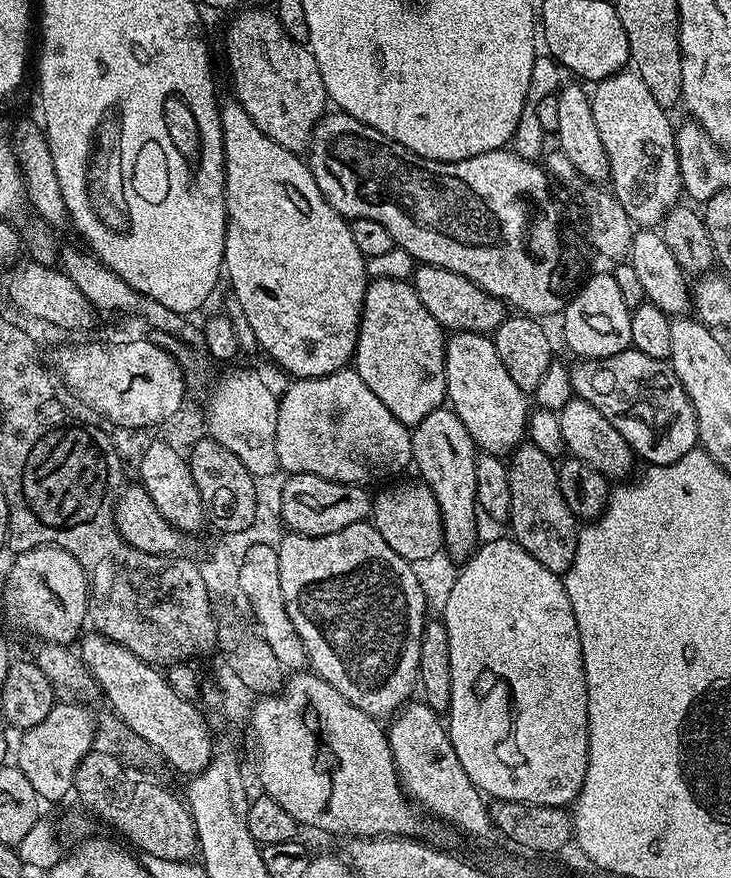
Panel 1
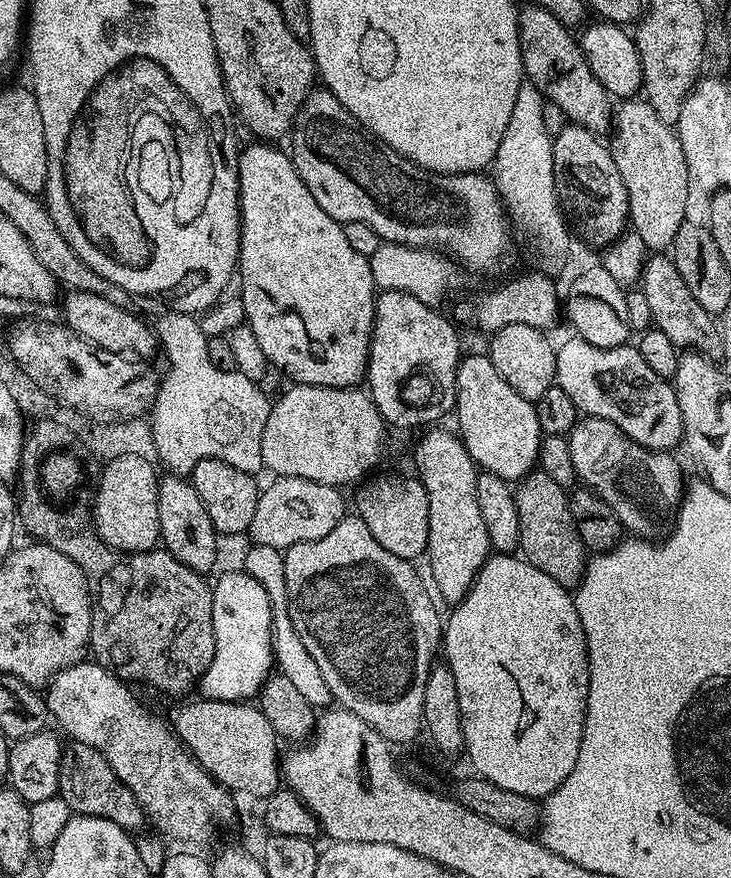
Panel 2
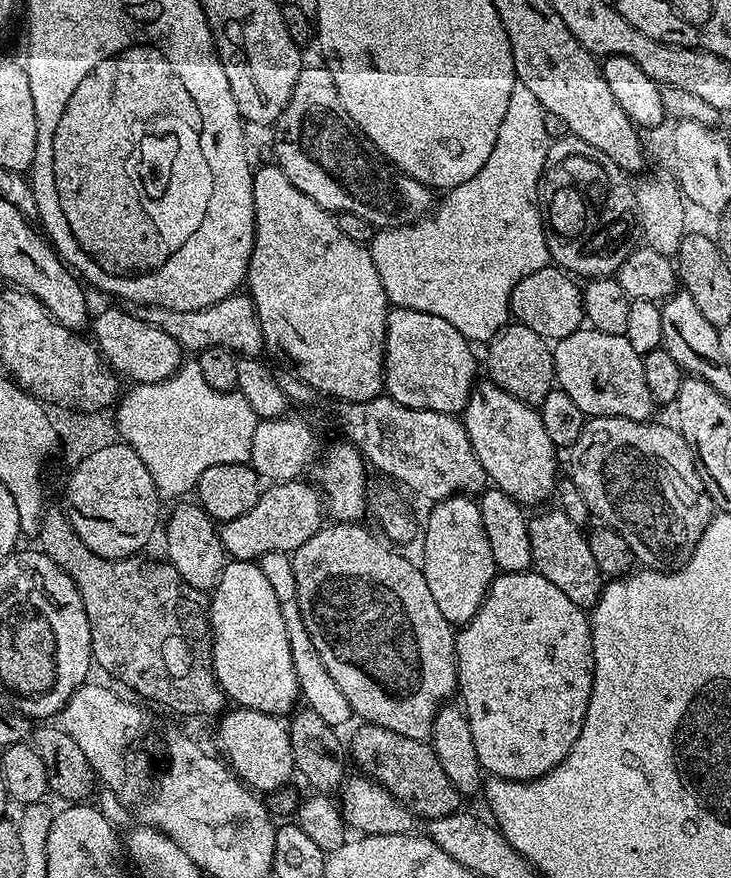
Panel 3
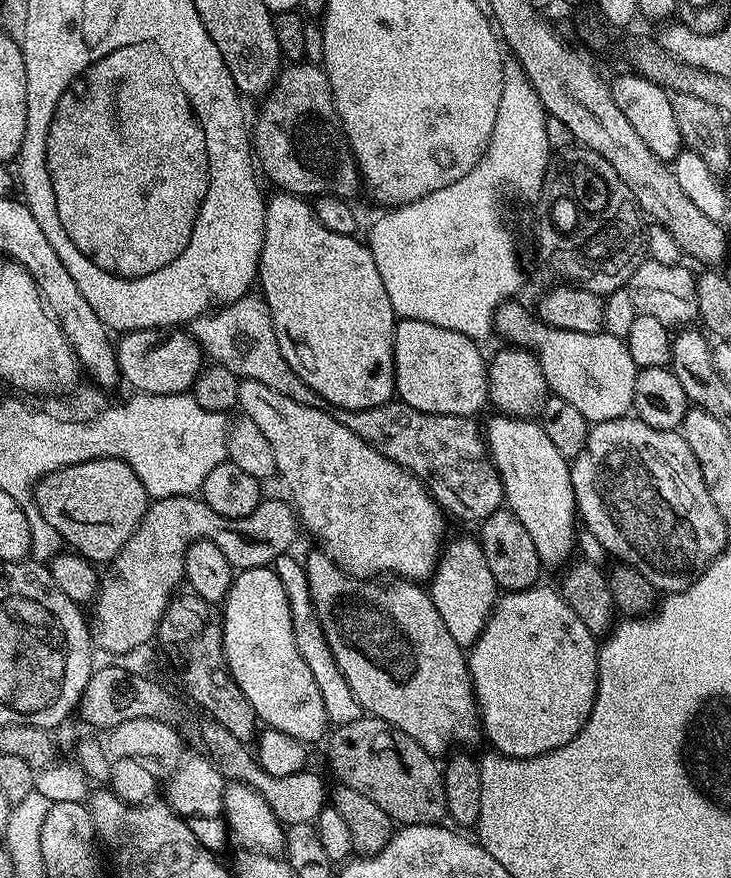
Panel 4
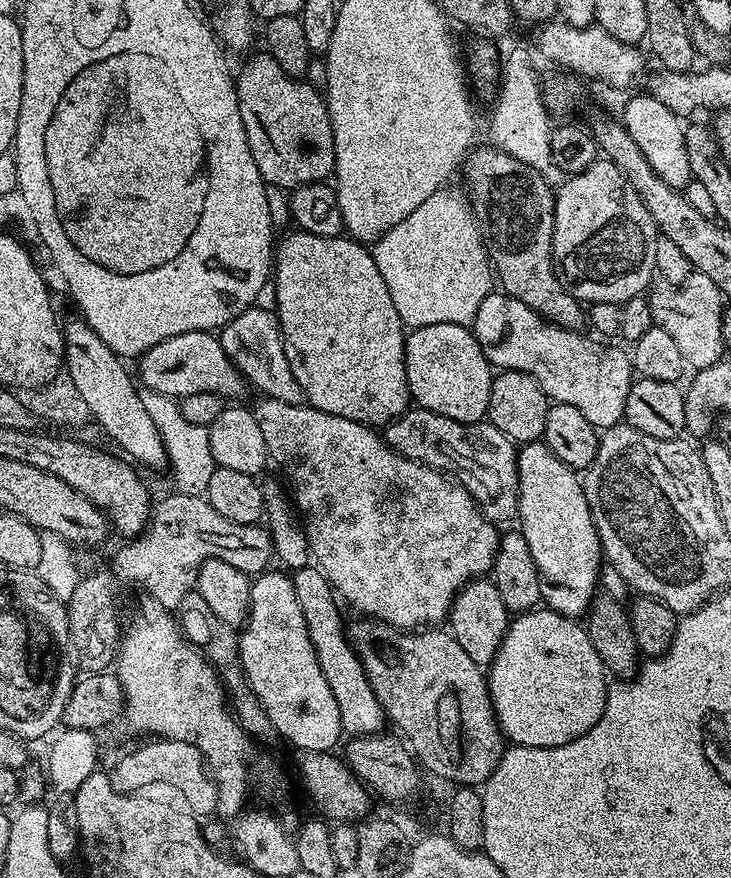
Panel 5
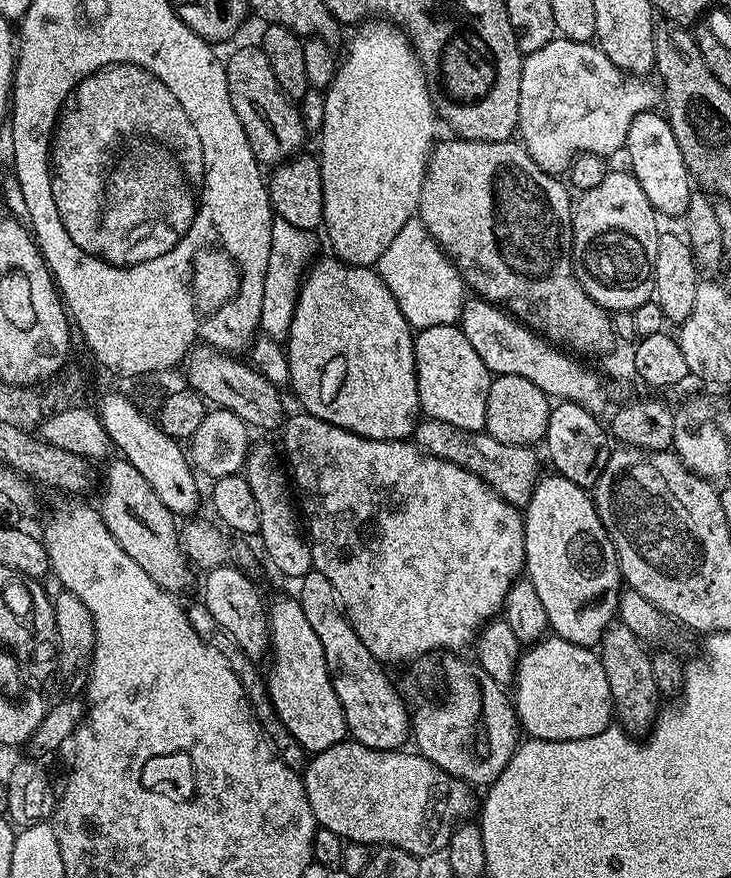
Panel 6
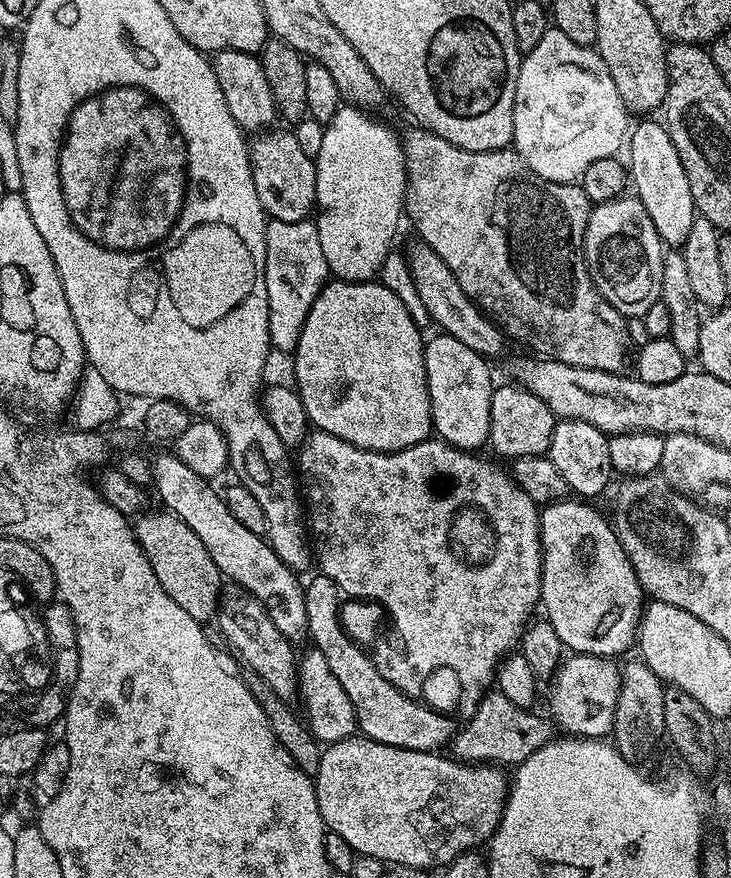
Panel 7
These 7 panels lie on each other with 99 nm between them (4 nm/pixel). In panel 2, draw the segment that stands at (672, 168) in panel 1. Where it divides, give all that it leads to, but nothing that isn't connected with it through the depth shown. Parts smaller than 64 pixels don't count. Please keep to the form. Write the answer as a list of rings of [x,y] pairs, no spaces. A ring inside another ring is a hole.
[[[628,98],[621,104],[624,105],[621,108],[619,105],[614,112],[610,151],[628,191],[630,228],[648,249],[660,254],[671,249],[678,226],[682,226],[689,215],[690,177],[682,142],[675,127],[665,117],[654,114],[647,100]]]

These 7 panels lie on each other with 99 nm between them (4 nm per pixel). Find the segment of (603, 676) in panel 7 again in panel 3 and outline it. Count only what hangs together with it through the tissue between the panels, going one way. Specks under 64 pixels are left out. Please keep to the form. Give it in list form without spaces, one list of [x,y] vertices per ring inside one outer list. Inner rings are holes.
[[[538,571],[500,572],[488,588],[488,593],[478,610],[478,614],[474,614],[472,621],[463,625],[455,633],[455,638],[458,700],[470,722],[470,734],[474,734],[474,750],[478,750],[478,762],[481,769],[492,778],[536,780],[554,766],[558,766],[558,762],[562,762],[562,758],[566,758],[566,754],[570,754],[574,742],[578,742],[578,734],[582,734],[582,722],[586,718],[586,710],[594,682],[592,626],[585,609],[574,606],[574,602],[570,602],[570,598],[566,598],[566,594],[562,594],[562,590],[558,590],[558,586],[554,586],[554,582],[542,578],[542,574]]]

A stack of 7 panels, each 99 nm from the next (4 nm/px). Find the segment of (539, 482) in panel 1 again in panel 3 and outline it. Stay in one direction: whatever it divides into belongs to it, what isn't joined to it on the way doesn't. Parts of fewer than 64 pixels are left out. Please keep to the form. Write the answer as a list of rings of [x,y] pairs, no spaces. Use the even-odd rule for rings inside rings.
[[[552,506],[549,512],[540,512],[529,519],[528,537],[532,547],[532,568],[540,572],[542,578],[554,582],[554,586],[558,586],[558,590],[562,590],[562,594],[574,602],[574,606],[585,610],[595,608],[602,577],[598,562],[594,562],[594,554],[590,554],[587,535],[574,526],[574,522],[570,522],[559,506]]]

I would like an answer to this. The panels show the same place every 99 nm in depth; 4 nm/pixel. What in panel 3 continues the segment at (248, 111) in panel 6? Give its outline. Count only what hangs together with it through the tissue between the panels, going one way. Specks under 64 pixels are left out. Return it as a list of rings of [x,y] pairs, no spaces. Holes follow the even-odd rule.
[[[301,67],[298,82],[294,82],[294,94],[290,94],[286,110],[282,110],[282,114],[276,119],[274,131],[272,152],[276,155],[276,167],[282,170],[282,174],[286,174],[286,178],[290,178],[290,182],[294,182],[294,186],[298,186],[298,190],[302,190],[302,194],[306,194],[306,198],[318,202],[318,206],[328,212],[358,214],[358,218],[362,218],[367,224],[383,230],[412,224],[433,207],[433,189],[404,172],[395,172],[381,153],[370,151],[369,145],[357,130],[356,123],[350,118],[350,114],[346,114],[342,98],[338,98],[338,86],[334,86],[334,78],[330,78],[330,70],[326,67]]]

